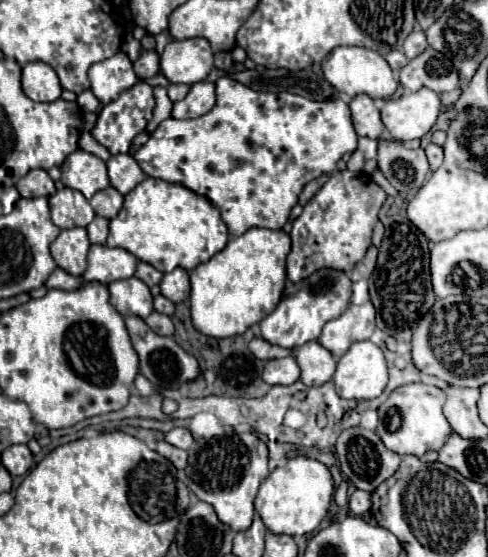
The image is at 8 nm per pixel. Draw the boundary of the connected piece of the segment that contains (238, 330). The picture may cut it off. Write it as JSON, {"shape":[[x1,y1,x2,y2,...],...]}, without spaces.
{"shape":[[251,228,243,236,233,238,219,254,211,260,199,264,189,272,191,278,191,322,193,326,211,338,229,338,243,334,249,326,261,322,267,314,275,310,281,300,281,292,285,286,285,258,291,250,291,238,283,230,267,230,267,228]]}

